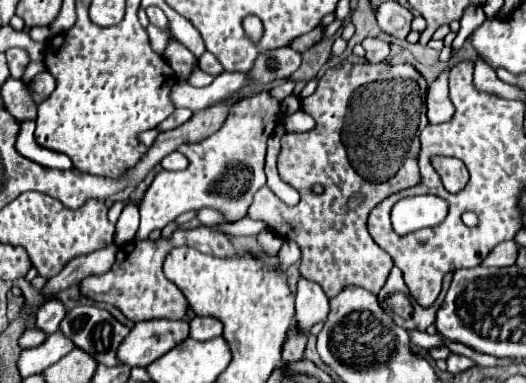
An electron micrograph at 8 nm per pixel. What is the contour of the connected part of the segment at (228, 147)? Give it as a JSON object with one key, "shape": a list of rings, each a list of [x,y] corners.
{"shape":[[[260,92],[246,100],[240,100],[232,108],[224,126],[214,136],[208,136],[206,140],[202,140],[198,144],[182,144],[178,148],[178,152],[182,152],[190,160],[190,166],[184,172],[164,172],[162,170],[156,174],[152,186],[148,188],[148,192],[140,204],[140,230],[138,230],[136,238],[140,238],[140,240],[148,238],[148,234],[154,228],[164,228],[168,222],[176,220],[182,212],[188,212],[188,210],[214,208],[214,210],[224,212],[230,222],[244,218],[248,212],[248,206],[252,204],[252,196],[256,194],[258,188],[262,188],[266,184],[266,176],[264,176],[266,142],[276,128],[278,116],[280,116],[280,100],[272,98],[268,92]]]}

